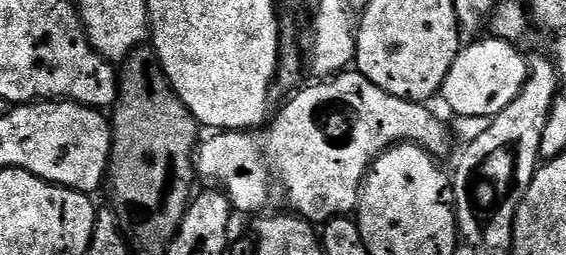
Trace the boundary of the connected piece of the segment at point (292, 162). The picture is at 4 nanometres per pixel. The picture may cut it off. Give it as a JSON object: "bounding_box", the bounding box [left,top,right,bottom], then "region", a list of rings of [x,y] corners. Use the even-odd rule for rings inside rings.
{"bounding_box":[195,72,452,224],"region":[[[342,72],[318,82],[321,82],[318,86],[302,85],[296,91],[298,94],[278,114],[276,111],[267,128],[254,128],[248,132],[213,132],[206,142],[204,139],[198,145],[195,151],[198,179],[202,183],[205,181],[205,184],[220,188],[238,215],[260,215],[265,212],[260,210],[267,209],[269,201],[278,194],[285,198],[289,205],[286,207],[292,213],[304,218],[306,222],[324,224],[338,216],[352,215],[356,211],[369,167],[392,146],[412,142],[425,147],[426,152],[438,160],[445,160],[452,152],[452,132],[428,110],[428,105],[391,96],[391,92],[383,92],[379,84],[371,84],[367,76],[356,72]]]}

